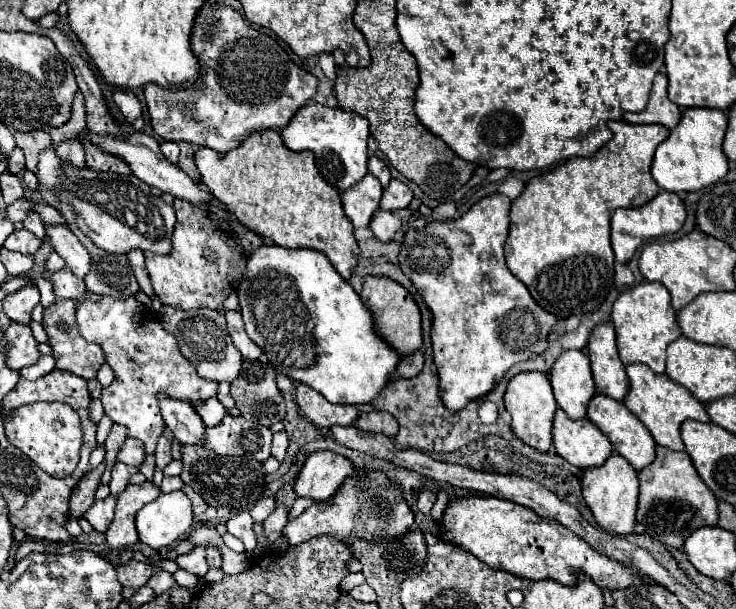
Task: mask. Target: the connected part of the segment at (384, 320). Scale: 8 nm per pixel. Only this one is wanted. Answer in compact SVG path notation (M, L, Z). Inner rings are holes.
M367 275L363 289L361 289L363 303L373 311L375 315L375 329L383 339L389 341L401 355L411 355L417 351L423 343L421 335L421 311L413 299L413 295L401 287L399 283L393 283L393 279L385 279L381 275Z

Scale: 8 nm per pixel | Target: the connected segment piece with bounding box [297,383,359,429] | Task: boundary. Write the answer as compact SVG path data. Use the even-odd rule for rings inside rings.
M305 383L297 385L297 405L311 423L325 429L333 425L353 425L359 415L357 407L333 405L323 395L317 395L317 391L311 387L305 387Z

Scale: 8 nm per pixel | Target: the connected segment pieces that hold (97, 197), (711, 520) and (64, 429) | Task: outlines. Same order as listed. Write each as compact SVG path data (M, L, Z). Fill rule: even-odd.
M45 149L39 155L37 165L37 181L45 191L53 191L61 203L73 203L73 211L77 217L77 227L101 249L111 253L127 253L131 249L143 249L157 255L167 255L171 251L171 235L175 227L175 211L171 205L165 205L159 197L151 195L147 183L141 183L135 175L113 175L91 171L89 167L69 167L69 163L61 163L55 149Z
M657 447L655 461L639 471L639 509L637 523L645 525L645 531L667 547L683 547L685 537L695 529L705 525L717 525L719 503L717 497L705 487L703 479L697 475L689 455L685 451L677 453L667 447Z
M35 403L33 407L19 407L9 413L5 419L5 431L9 441L19 447L25 455L29 455L43 471L55 477L67 477L79 463L81 443L83 443L83 427L77 415L77 409L65 403ZM31 437L35 437L33 447ZM65 443L65 445L61 445ZM63 447L63 449L61 449Z

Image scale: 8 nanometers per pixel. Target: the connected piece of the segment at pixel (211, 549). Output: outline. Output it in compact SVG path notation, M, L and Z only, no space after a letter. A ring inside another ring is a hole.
M207 545L207 563L211 569L221 569L221 551L215 545Z

